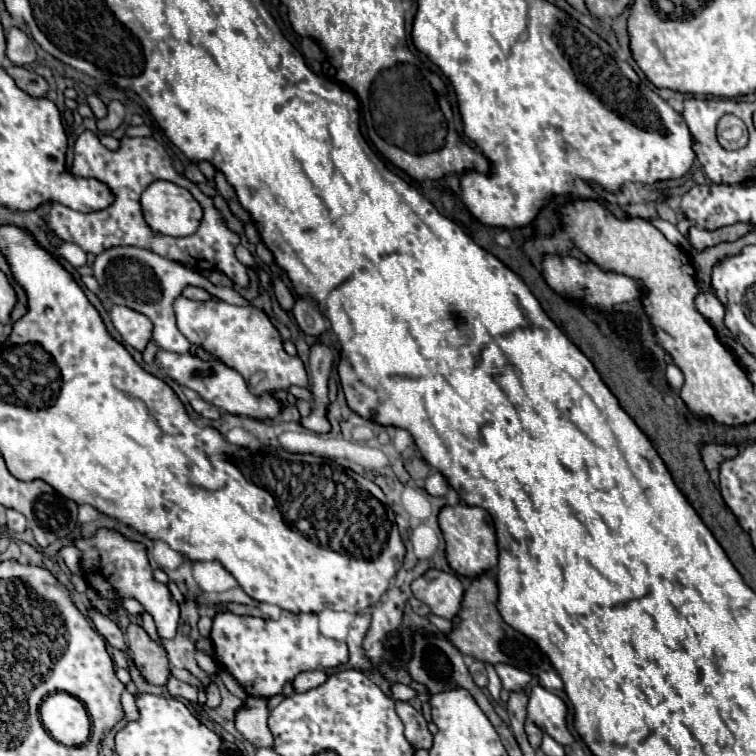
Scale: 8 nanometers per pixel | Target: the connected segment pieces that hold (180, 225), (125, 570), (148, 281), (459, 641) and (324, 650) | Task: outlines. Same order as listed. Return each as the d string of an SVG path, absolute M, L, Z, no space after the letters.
M158 180L150 184L142 194L142 212L146 224L152 228L152 232L160 236L192 236L202 220L202 206L196 202L196 198L182 186Z
M100 530L92 538L78 540L76 546L84 552L82 568L86 574L86 582L98 594L112 598L116 604L122 604L124 596L134 596L152 614L160 638L174 638L176 636L176 628L178 628L178 620L180 620L180 606L172 598L168 586L154 580L152 568L150 568L147 553L142 544L130 542L130 540L122 538L120 534L114 534L108 530Z
M118 246L118 248L110 248L102 254L96 256L96 262L94 262L94 276L96 280L100 282L100 286L106 290L106 284L108 284L108 270L110 270L110 264L114 260L130 260L130 262L136 262L140 266L146 266L146 270L138 270L140 276L136 280L136 292L132 292L130 296L124 296L124 306L130 306L132 310L136 312L142 312L146 314L152 322L154 322L154 330L152 330L152 340L162 348L162 350L170 350L170 352L176 352L176 354L184 354L190 350L190 342L188 338L178 330L176 326L176 318L174 318L174 300L182 294L182 290L186 286L198 286L198 288L204 288L208 290L212 296L218 296L220 300L228 302L228 304L248 304L240 294L236 294L232 288L224 288L224 286L214 286L208 278L202 278L198 272L194 270L188 270L186 266L178 264L178 262L170 262L166 258L162 258L160 254L156 252L150 252L146 248L134 248L134 246Z
M488 570L488 572L482 572L480 576L476 576L472 580L470 588L466 590L464 600L462 600L462 610L454 624L456 630L452 630L452 634L450 634L450 642L454 642L462 654L470 654L482 662L490 662L490 664L504 662L504 664L516 666L524 672L530 672L530 674L538 674L542 670L552 670L546 654L542 650L538 650L538 646L532 640L528 640L524 634L518 634L502 620L496 604L498 604L498 586L496 586L494 574Z
M284 610L278 620L272 620L216 612L210 638L218 664L254 698L272 698L280 694L284 682L294 682L300 672L328 670L348 662L346 642L326 638L318 628L316 614L292 614Z

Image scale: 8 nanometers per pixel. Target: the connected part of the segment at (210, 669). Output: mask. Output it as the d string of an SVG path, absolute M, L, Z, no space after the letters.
M196 652L196 662L198 662L198 666L200 666L206 674L218 674L218 672L220 672L220 668L214 664L214 660L212 660L208 654Z

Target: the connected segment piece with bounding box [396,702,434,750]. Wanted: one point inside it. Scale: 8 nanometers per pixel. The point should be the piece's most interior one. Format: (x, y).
(417, 733)

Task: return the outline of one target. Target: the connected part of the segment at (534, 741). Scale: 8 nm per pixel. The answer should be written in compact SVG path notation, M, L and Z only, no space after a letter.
M528 720L526 722L526 734L528 734L528 740L530 740L530 744L532 744L532 748L536 750L538 746L540 746L540 742L542 742L542 730L532 722L532 720Z

